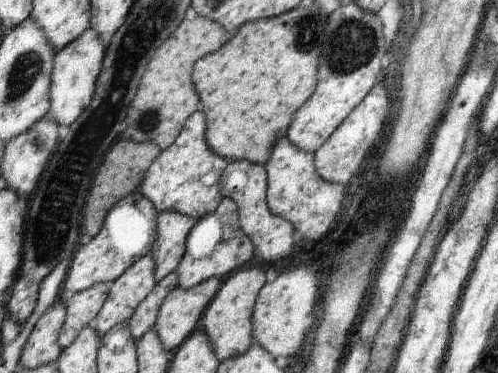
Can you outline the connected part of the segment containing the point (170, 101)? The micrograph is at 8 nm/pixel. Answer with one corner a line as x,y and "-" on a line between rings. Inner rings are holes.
197,16
194,20
183,20
183,23
175,30
171,37
155,52
150,61
142,83
135,96
134,103
128,112
125,125
127,128
123,131
122,137
136,142
153,142
161,149
169,149
181,135
183,127
190,119
191,114
201,109
201,98
194,84
193,73
195,66
200,59
207,57
209,53
219,51
227,41
231,39
229,32
219,23
211,19

